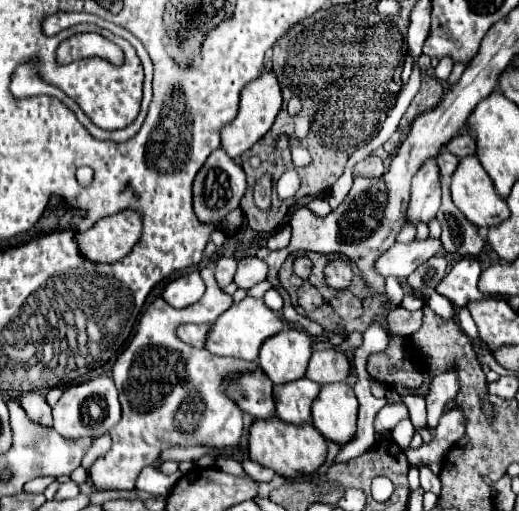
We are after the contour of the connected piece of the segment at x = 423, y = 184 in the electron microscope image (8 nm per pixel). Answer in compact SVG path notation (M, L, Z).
M429 159L419 173L413 177L411 199L407 207L407 223L419 225L429 223L441 205L441 185L439 185L439 167L435 159Z

